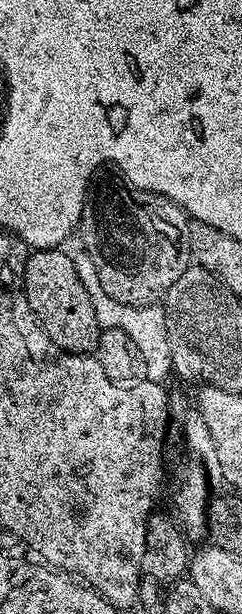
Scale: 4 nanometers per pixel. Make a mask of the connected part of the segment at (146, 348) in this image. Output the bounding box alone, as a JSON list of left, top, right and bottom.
[72,251,173,383]

